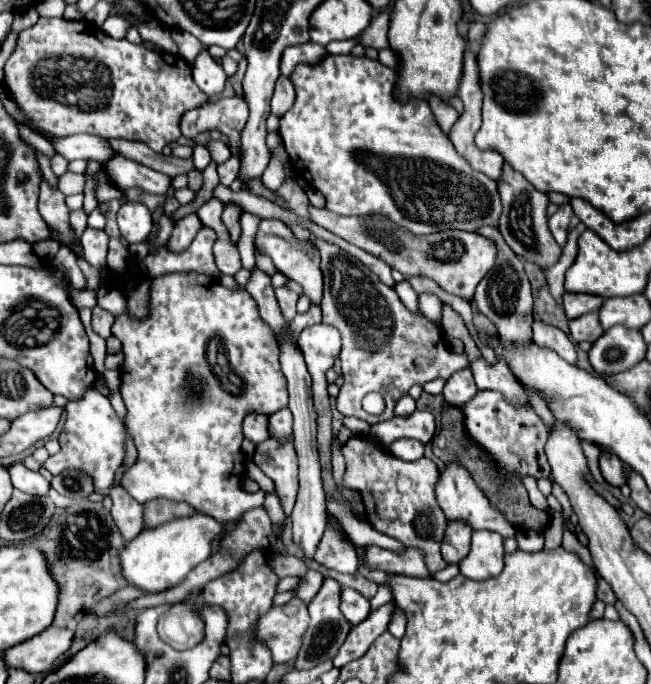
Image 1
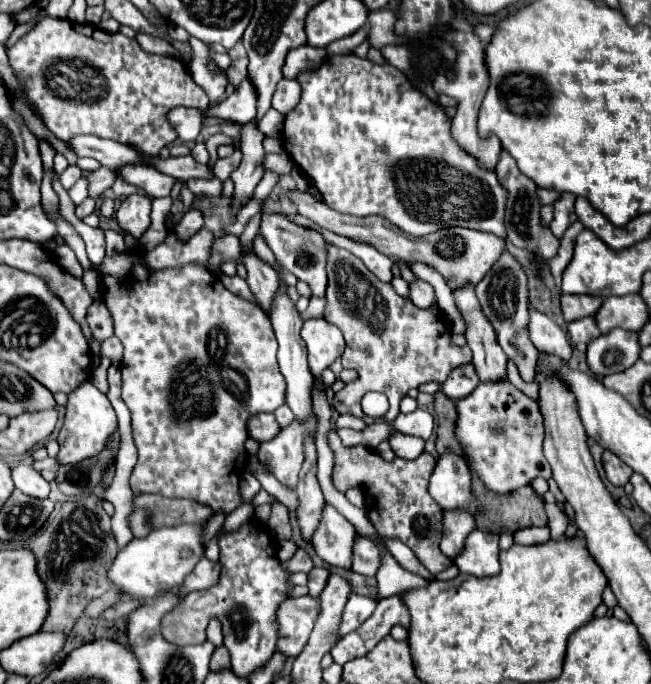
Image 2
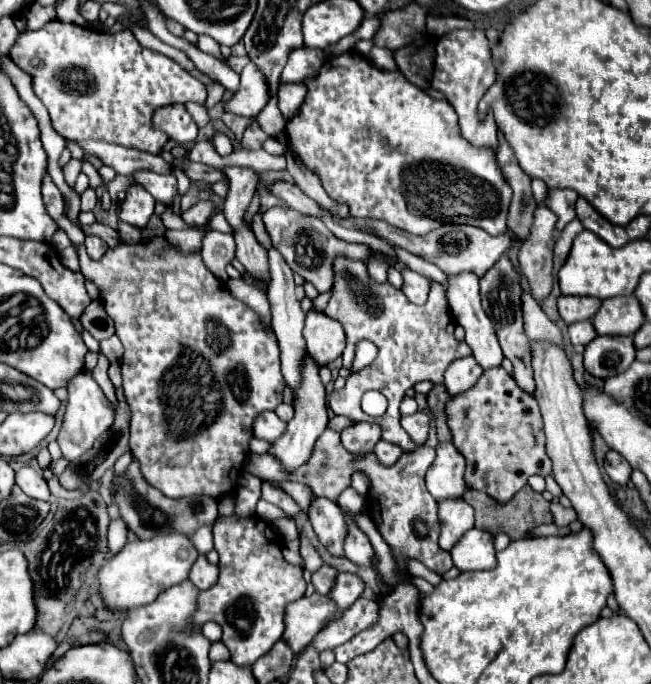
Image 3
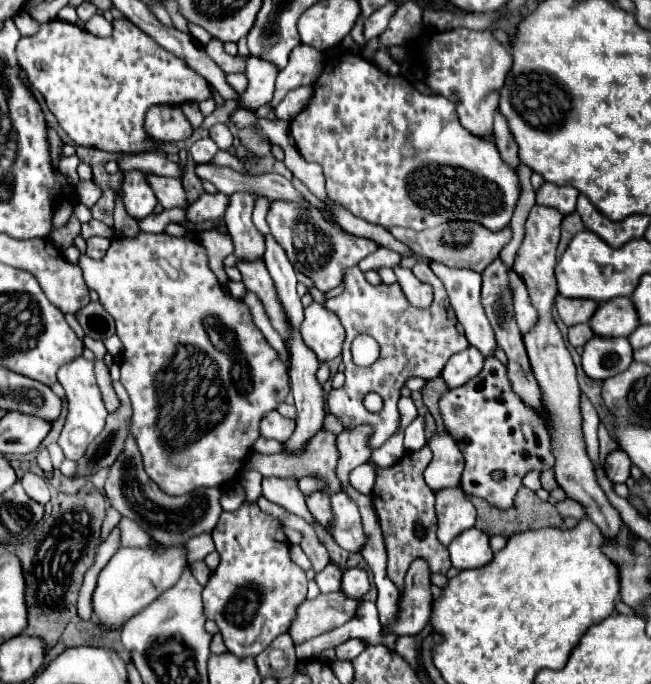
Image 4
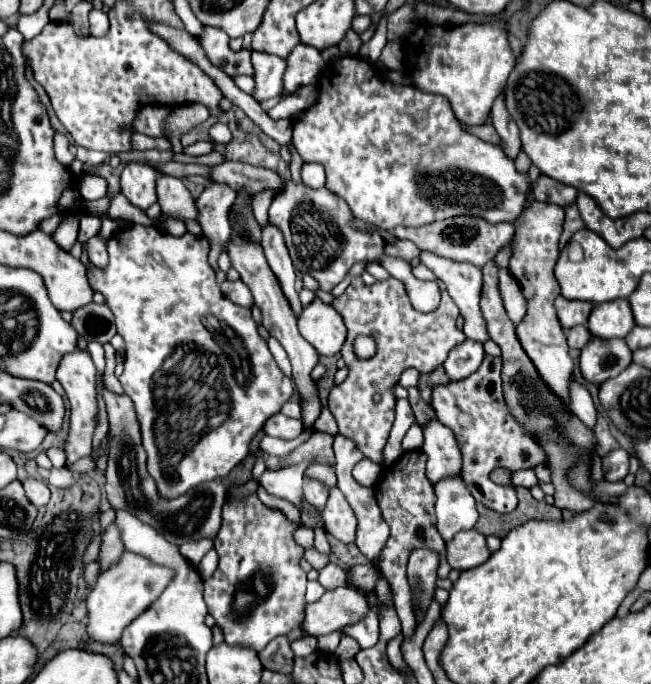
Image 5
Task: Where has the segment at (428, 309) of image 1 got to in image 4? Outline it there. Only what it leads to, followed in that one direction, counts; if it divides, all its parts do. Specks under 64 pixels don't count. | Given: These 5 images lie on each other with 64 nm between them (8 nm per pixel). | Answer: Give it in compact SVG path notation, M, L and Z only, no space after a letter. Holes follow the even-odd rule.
M396 266L394 272L396 272L398 284L404 288L404 294L410 300L410 304L416 306L416 308L428 308L430 300L432 300L432 288L430 288L430 284L420 282L414 276L412 270L406 270L406 268Z

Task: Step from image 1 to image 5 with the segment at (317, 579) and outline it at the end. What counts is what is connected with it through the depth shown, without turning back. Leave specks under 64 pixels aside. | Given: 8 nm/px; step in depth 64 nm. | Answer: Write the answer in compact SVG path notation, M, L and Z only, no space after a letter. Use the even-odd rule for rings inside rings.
M330 562L326 568L320 570L318 582L324 586L324 590L336 590L340 586L346 586L346 570Z

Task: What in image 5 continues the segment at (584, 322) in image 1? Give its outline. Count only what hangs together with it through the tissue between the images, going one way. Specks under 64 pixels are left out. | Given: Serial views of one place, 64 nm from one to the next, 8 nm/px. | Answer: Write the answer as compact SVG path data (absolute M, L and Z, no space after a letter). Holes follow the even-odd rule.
M574 326L566 332L566 338L568 338L570 348L582 348L592 338L592 334L586 326Z

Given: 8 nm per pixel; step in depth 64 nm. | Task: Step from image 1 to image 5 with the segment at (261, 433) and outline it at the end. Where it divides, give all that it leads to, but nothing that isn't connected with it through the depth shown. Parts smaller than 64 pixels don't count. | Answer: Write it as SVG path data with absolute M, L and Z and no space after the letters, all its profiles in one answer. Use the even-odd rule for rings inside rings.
M282 412L270 416L264 422L264 432L266 436L274 436L274 438L282 438L282 440L292 440L298 434L302 434L302 422L284 416Z

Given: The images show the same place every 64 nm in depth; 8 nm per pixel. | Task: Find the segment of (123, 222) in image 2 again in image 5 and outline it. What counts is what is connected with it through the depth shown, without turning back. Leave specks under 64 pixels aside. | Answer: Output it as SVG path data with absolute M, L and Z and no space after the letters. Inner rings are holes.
M132 162L122 170L122 194L132 206L146 212L156 202L156 178L158 172L150 164Z

